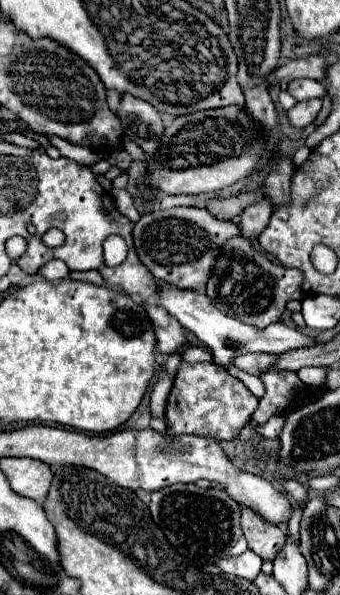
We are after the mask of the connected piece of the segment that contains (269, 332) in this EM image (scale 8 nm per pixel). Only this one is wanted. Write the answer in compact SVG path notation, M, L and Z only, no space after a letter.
M161 284L157 294L157 304L163 306L171 316L175 316L181 326L193 332L215 356L215 364L225 368L231 366L231 358L237 354L247 352L269 352L269 354L283 354L301 346L313 346L315 340L303 336L299 330L285 326L283 322L271 324L271 328L251 328L251 324L243 324L231 316L221 314L205 294L197 294L193 290L181 290L169 284Z

